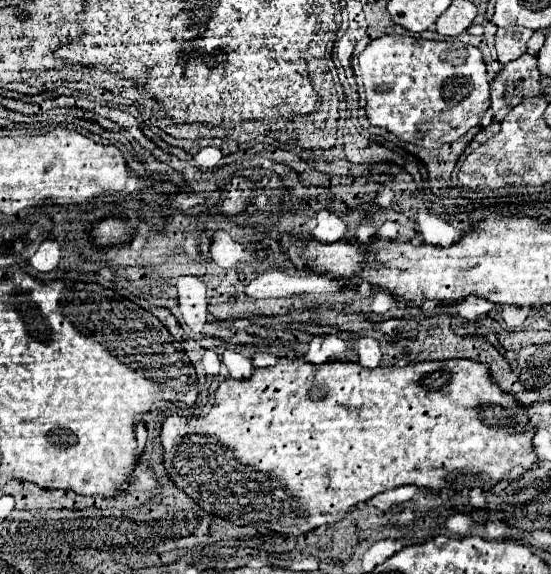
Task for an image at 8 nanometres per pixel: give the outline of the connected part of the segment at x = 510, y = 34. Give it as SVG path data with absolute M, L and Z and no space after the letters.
M498 29L496 55L500 63L510 63L526 53L526 43L532 37L532 29Z

